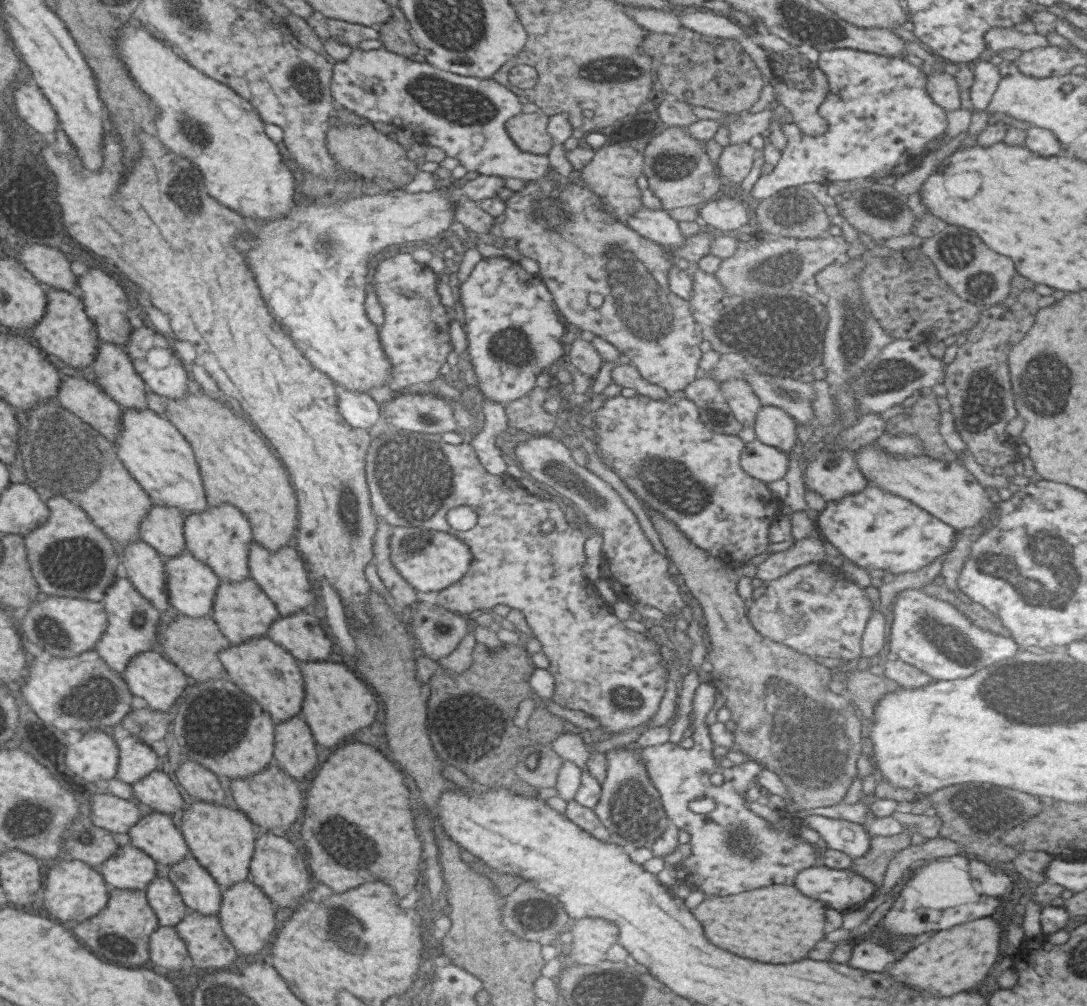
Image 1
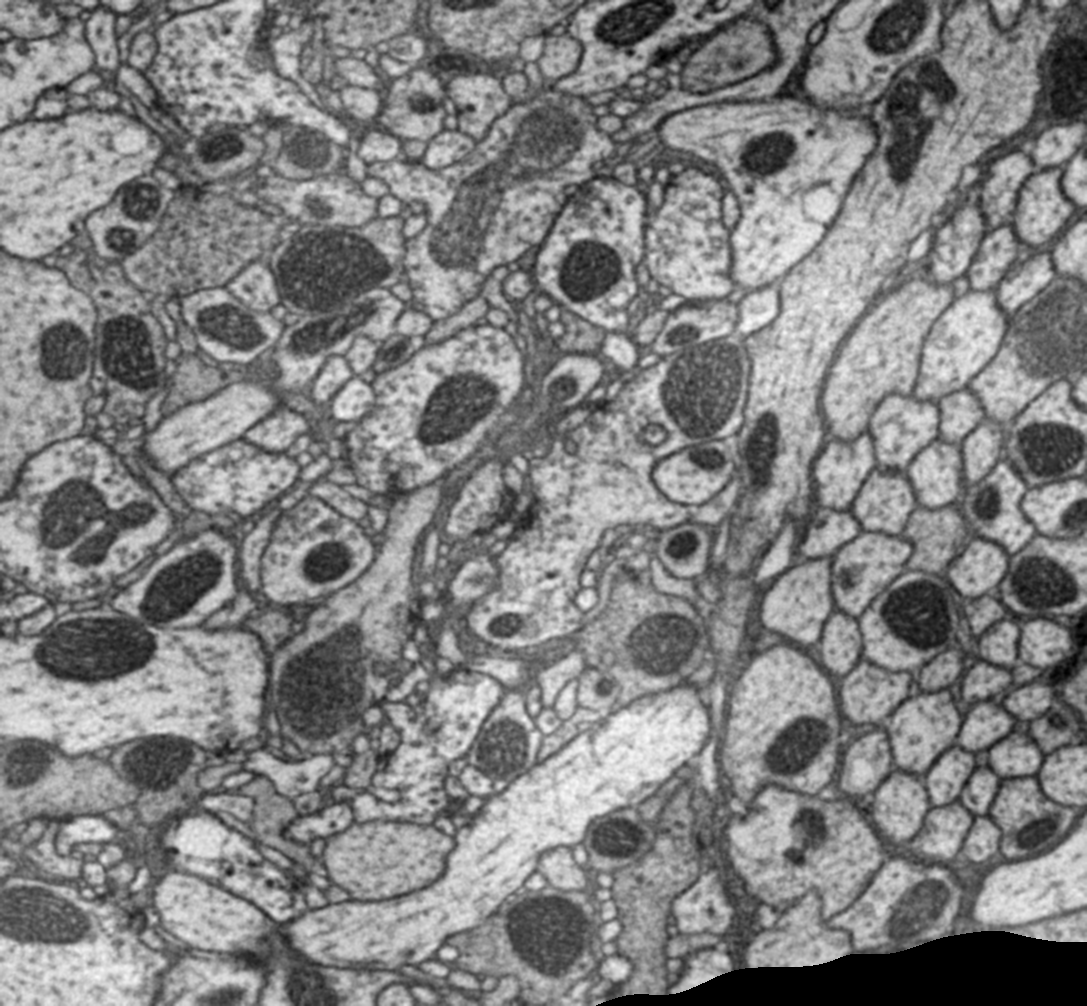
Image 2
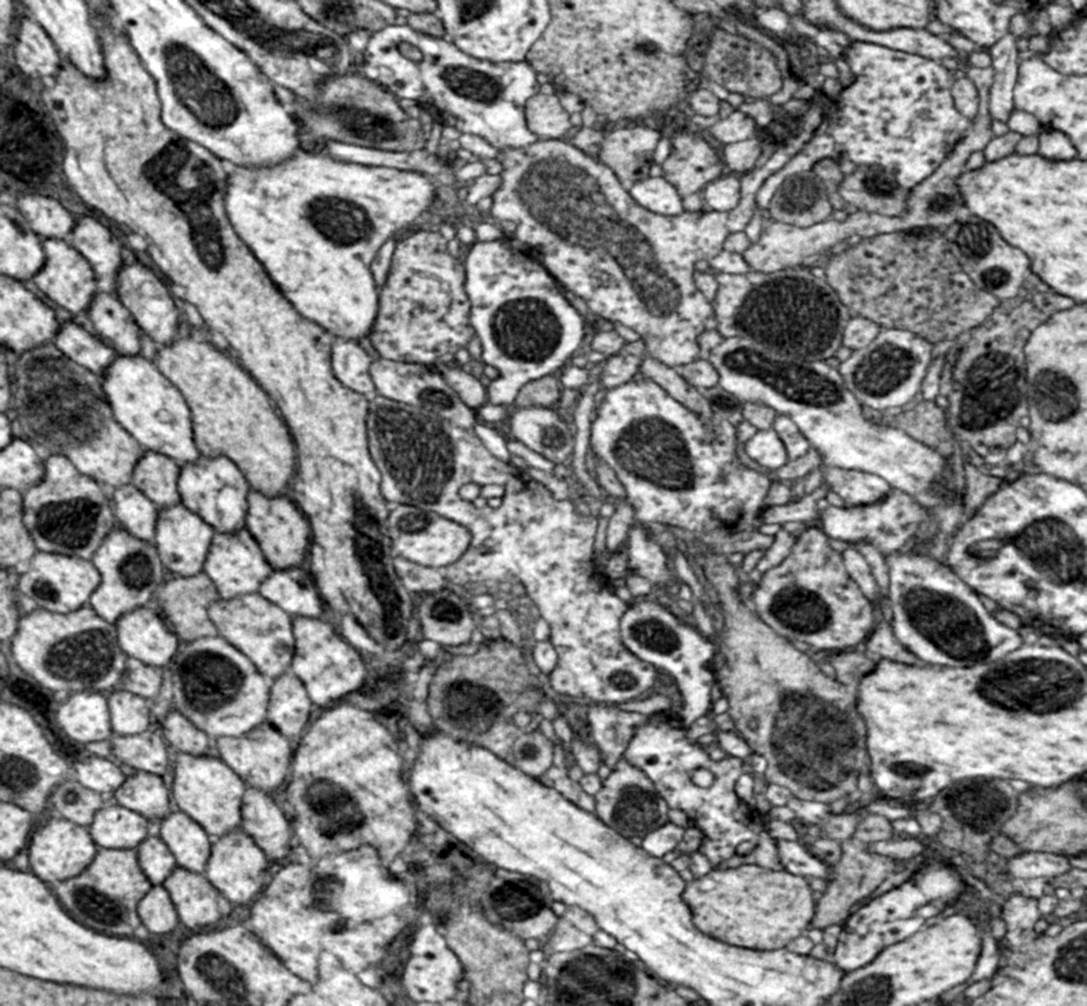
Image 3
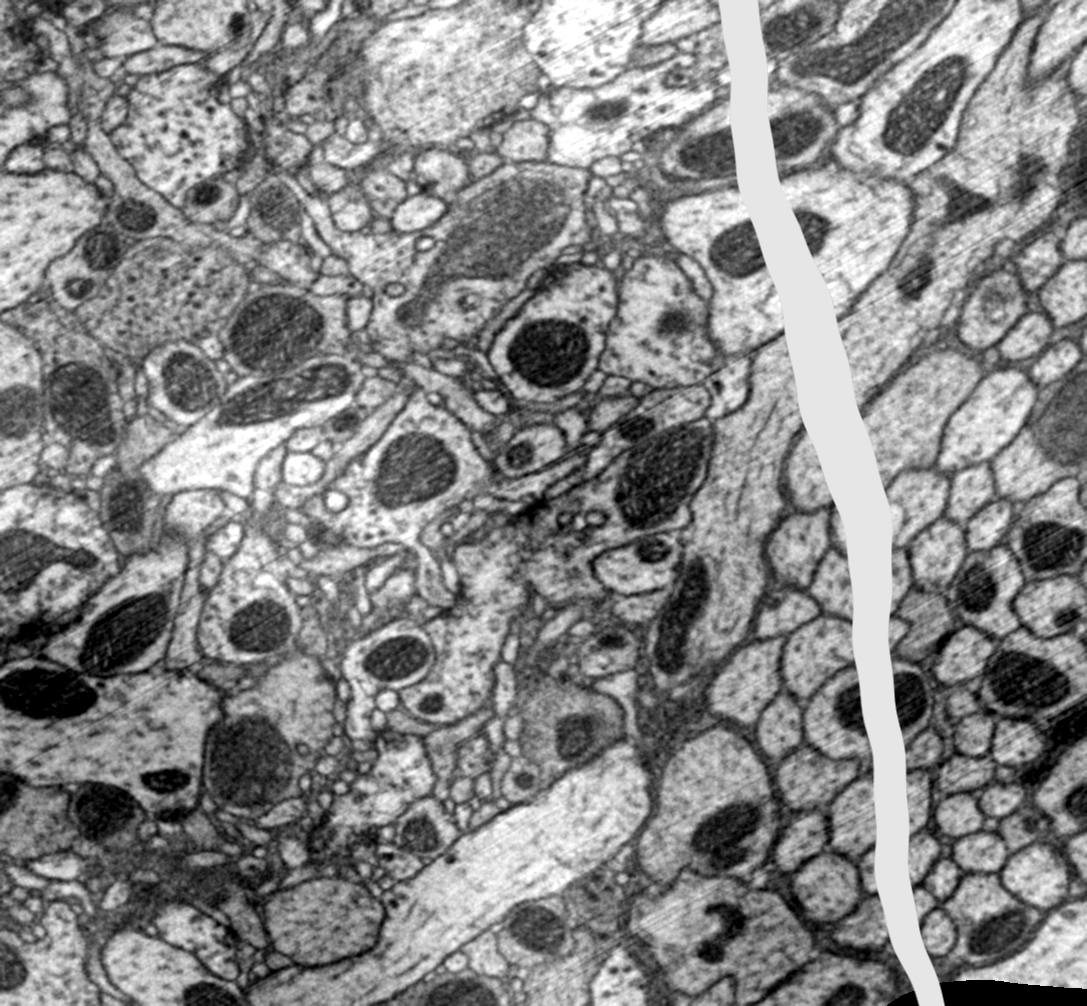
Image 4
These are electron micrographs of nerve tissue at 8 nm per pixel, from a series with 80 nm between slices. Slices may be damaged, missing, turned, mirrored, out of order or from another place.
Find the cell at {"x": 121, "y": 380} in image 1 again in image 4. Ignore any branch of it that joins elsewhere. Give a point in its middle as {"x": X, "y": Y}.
{"x": 1033, "y": 333}

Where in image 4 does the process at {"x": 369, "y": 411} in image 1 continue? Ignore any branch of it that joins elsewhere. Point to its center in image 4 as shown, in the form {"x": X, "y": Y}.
{"x": 730, "y": 388}

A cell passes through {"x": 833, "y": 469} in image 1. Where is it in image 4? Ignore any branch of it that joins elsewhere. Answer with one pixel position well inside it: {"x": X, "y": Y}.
{"x": 131, "y": 626}

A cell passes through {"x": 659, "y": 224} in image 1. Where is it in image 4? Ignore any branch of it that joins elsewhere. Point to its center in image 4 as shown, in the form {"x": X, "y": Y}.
{"x": 415, "y": 214}

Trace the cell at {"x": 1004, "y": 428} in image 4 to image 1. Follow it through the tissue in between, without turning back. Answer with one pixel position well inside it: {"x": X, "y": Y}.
{"x": 150, "y": 447}

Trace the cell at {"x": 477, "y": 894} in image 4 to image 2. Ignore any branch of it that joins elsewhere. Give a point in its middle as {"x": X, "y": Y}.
{"x": 620, "y": 762}

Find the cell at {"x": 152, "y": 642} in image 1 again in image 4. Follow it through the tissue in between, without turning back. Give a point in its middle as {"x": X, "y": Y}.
{"x": 983, "y": 591}

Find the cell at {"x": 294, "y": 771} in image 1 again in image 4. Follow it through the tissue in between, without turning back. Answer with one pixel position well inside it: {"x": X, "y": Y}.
{"x": 778, "y": 729}

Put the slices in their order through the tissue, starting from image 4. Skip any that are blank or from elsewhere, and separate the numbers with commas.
4, 3, 2, 1

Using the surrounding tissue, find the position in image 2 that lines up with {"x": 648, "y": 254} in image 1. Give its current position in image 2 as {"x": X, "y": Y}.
{"x": 449, "y": 185}

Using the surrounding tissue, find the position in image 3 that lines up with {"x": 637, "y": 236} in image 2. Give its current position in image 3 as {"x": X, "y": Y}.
{"x": 478, "y": 298}

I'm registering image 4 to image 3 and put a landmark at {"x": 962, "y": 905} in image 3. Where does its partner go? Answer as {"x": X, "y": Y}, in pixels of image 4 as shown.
{"x": 117, "y": 913}

